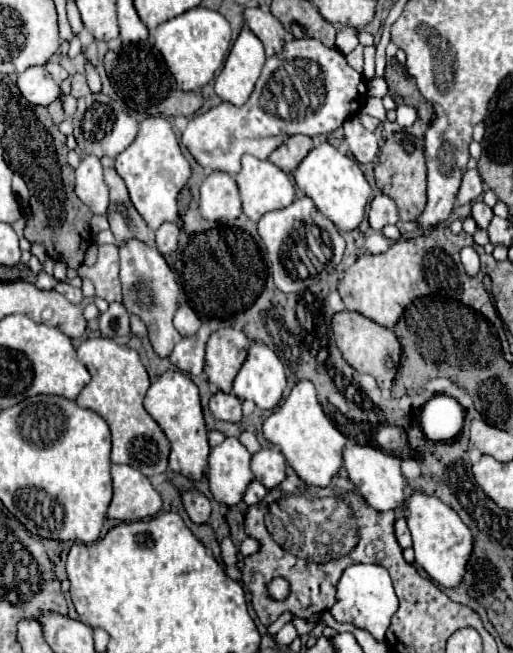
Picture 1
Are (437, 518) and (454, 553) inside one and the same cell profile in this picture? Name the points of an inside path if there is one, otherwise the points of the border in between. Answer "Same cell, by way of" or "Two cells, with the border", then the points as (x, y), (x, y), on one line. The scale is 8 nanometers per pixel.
Same cell, by way of (467, 535), (461, 549)

